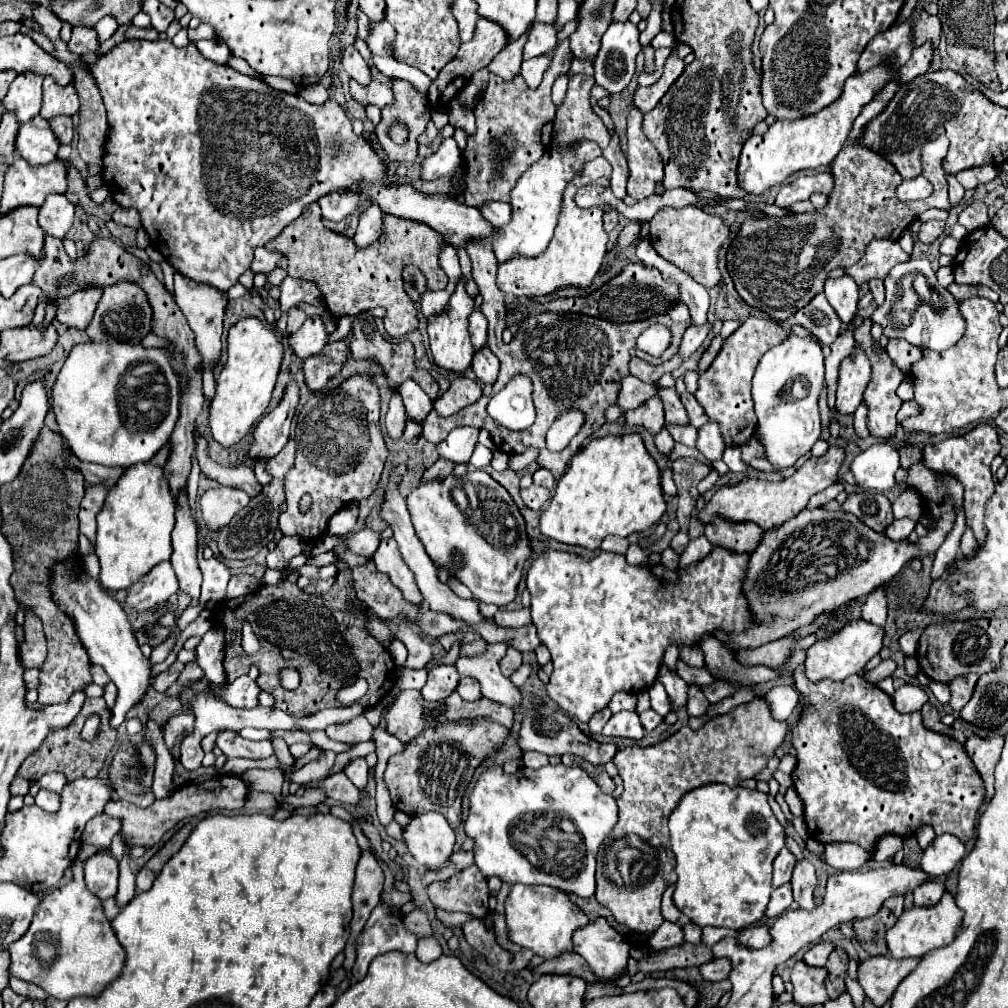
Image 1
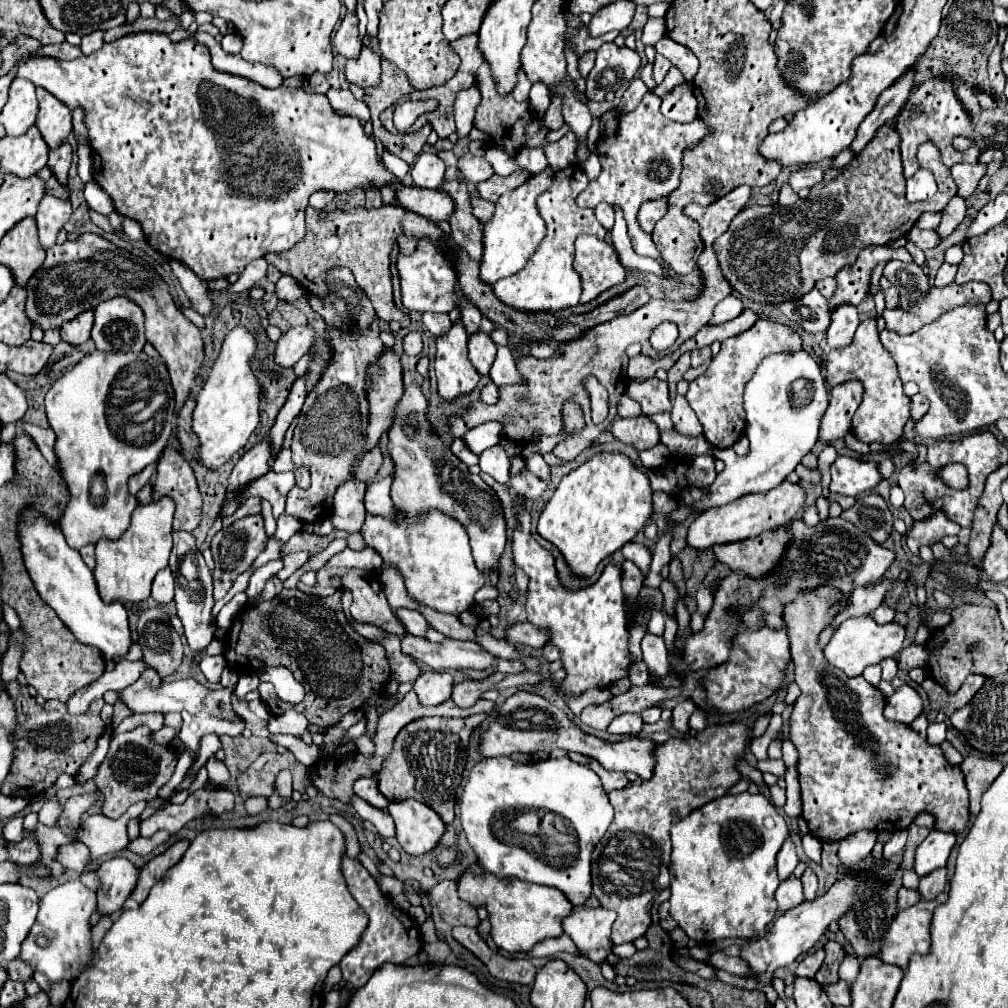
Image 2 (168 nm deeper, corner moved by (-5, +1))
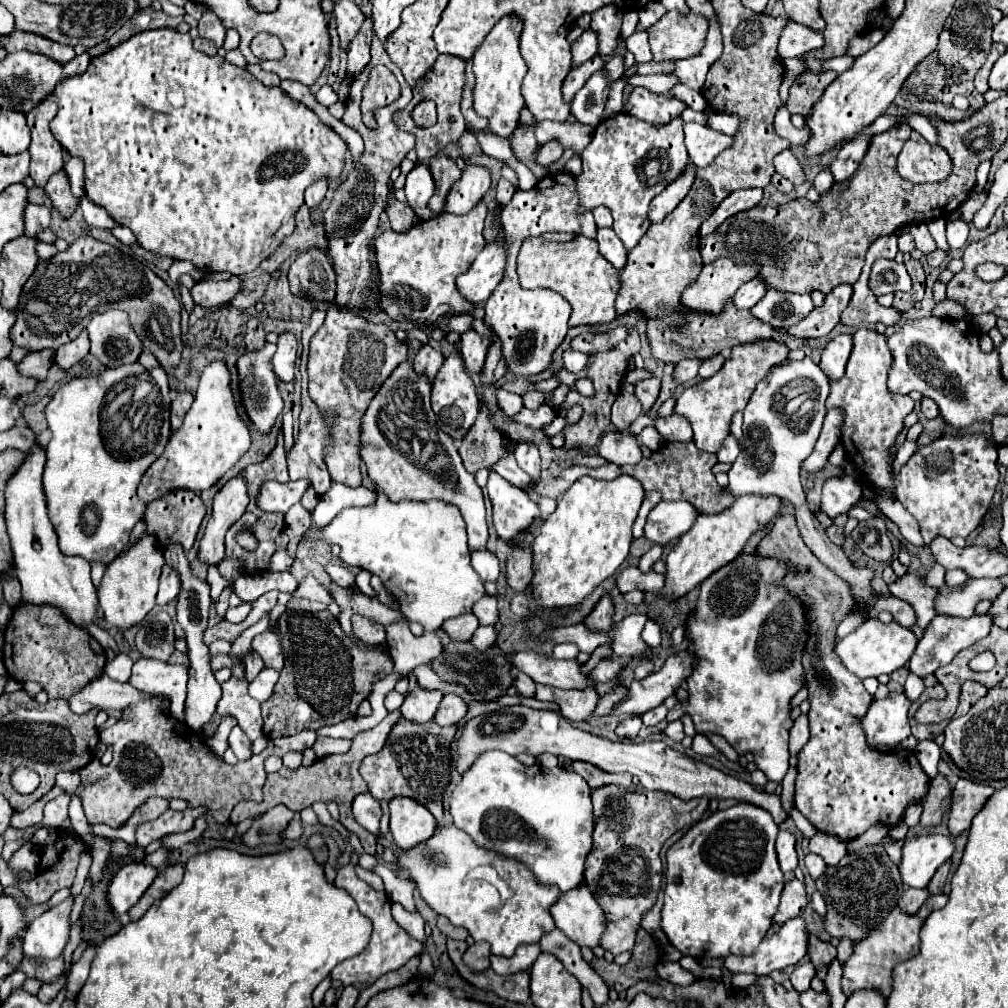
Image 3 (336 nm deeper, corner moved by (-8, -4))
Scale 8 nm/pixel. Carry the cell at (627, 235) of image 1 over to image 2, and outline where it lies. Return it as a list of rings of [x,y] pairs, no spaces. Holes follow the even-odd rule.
[[[667,197],[657,199],[657,201],[653,199],[653,201],[643,203],[641,209],[639,209],[639,215],[637,215],[639,227],[641,227],[643,231],[651,233],[653,227],[655,227],[655,223],[665,215],[665,211],[667,211]]]

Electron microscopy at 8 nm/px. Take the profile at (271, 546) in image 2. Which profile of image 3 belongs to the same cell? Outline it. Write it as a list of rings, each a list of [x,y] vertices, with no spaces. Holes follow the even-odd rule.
[[[378,490],[374,504],[344,508],[328,526],[309,529],[301,537],[311,542],[318,539],[338,544],[344,564],[379,576],[396,598],[400,612],[410,622],[422,624],[424,630],[434,632],[444,620],[470,612],[484,596],[484,584],[470,566],[466,526],[454,504],[442,500],[392,502]]]

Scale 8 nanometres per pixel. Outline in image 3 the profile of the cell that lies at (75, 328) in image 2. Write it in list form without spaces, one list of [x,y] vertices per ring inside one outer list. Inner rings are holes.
[[[82,332],[82,336],[78,336],[78,340],[72,340],[70,344],[64,344],[62,348],[56,350],[54,354],[54,364],[58,364],[62,370],[72,368],[74,364],[78,364],[90,350],[90,342],[86,332]]]

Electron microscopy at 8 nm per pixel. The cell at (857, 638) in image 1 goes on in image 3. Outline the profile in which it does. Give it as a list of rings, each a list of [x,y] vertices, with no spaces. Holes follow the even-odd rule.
[[[878,618],[870,620],[868,624],[862,624],[862,628],[856,628],[852,634],[836,642],[836,654],[840,656],[844,668],[858,678],[868,678],[868,676],[880,676],[880,674],[890,674],[898,668],[902,668],[910,656],[914,654],[918,644],[918,638],[914,636],[912,630],[900,626],[898,622],[882,624]]]

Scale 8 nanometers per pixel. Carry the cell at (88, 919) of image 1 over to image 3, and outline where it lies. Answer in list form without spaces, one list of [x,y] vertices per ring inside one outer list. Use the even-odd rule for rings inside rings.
[[[66,898],[56,908],[38,916],[24,932],[24,954],[30,958],[58,958],[68,944],[72,898]]]

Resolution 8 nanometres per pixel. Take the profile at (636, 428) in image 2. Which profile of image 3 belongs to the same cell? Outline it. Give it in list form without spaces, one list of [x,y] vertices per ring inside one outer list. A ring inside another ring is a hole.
[[[606,432],[598,444],[598,454],[616,466],[638,464],[638,460],[642,460],[642,450],[636,438],[626,432]]]

